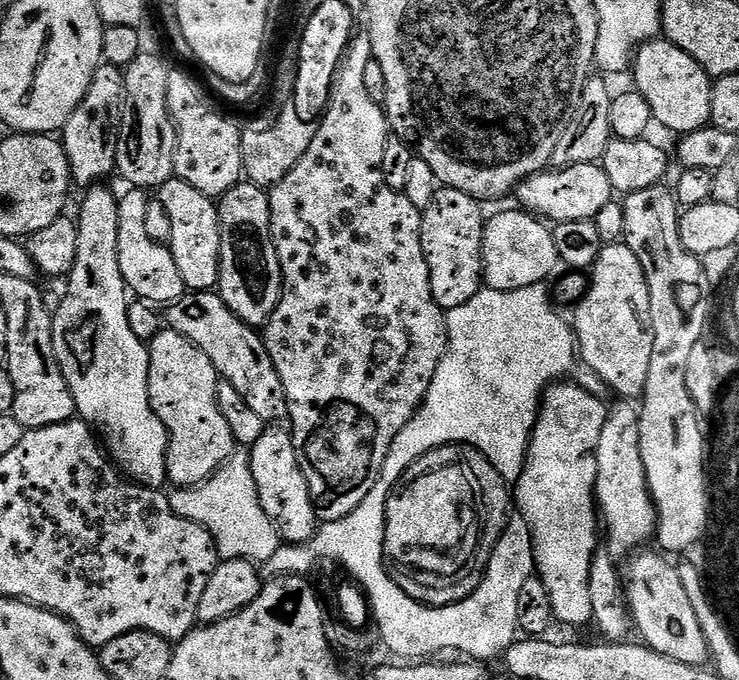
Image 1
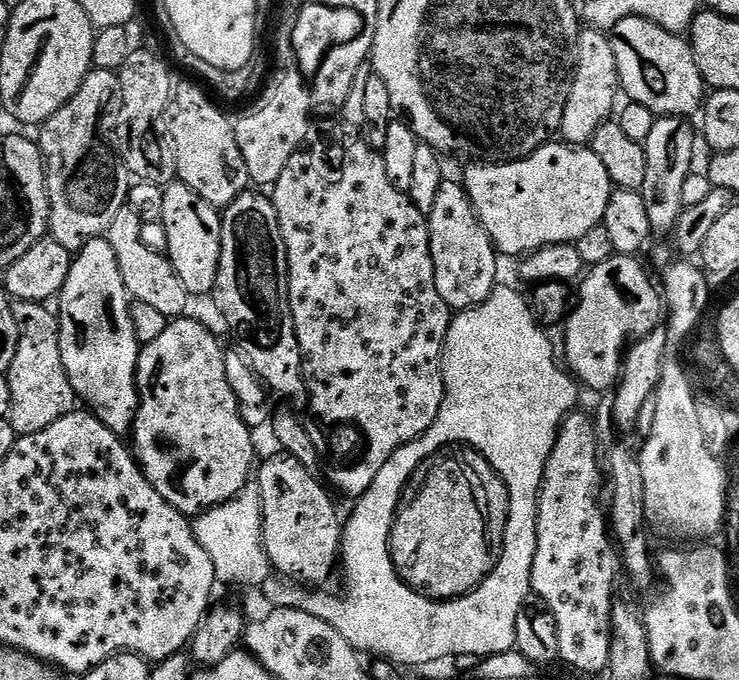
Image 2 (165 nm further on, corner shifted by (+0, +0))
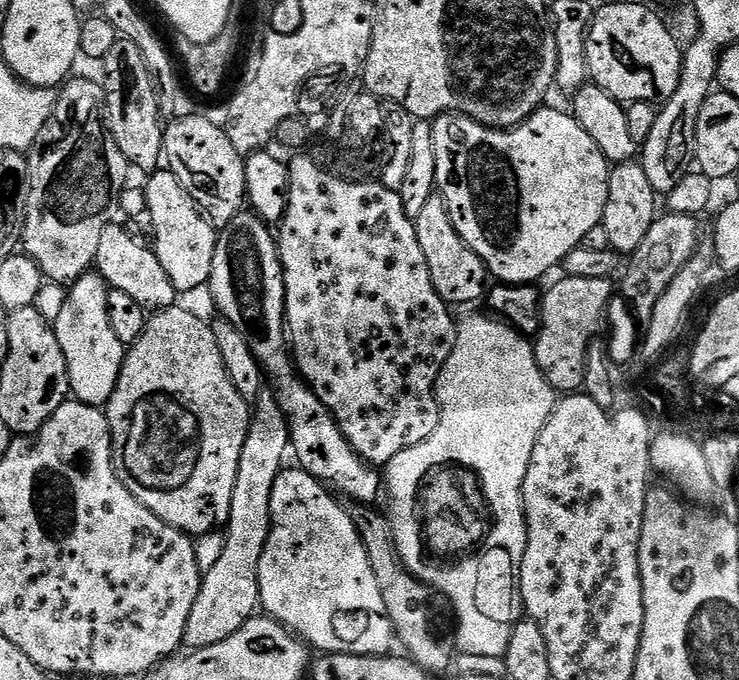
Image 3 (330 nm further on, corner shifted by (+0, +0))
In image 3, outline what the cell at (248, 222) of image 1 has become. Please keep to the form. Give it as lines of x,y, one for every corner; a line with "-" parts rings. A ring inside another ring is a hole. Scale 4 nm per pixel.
241,210
235,218
230,221
226,227
217,235
216,237
216,249
214,250
214,266
212,267
212,279
210,281
210,289
212,288
212,300
216,303
216,308
221,317
225,320
229,320
231,324
236,327
244,337
248,340
248,344
252,347
252,352
256,355
256,360
259,361
260,367
263,368
265,377
273,384
276,389
274,389
274,395
276,401
282,406
284,411
284,417
288,420
288,435
290,437
290,452
294,457
296,455
295,463
299,467
303,468
304,471
309,472
309,474
315,478
315,480
320,481
321,484
327,486
329,489
335,490
341,497
347,498
349,500
356,500
360,504
367,504
369,506
375,505
376,499
382,496
382,476
379,471
373,465
368,464
364,460
360,459
360,455
356,453
355,450
350,446
350,442
342,434
340,425
336,423
336,419
332,416
332,411
330,411
325,404
322,403
320,399
317,398
316,392
309,388
307,383
302,379
295,363
294,357
290,351
289,341
286,339
286,317
284,314
284,267
280,264
280,250
278,247
277,237
272,232
269,225
266,223
262,217
256,215
255,212
251,210

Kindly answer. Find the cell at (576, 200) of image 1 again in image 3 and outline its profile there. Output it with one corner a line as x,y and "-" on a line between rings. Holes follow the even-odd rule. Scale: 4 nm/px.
541,106
516,128
487,128
469,116
445,114
431,121
436,159
436,187
446,202
454,230
482,258
501,284
536,284
551,268
559,269
566,254
584,244
586,234
604,219
608,193
608,159
594,146
567,111

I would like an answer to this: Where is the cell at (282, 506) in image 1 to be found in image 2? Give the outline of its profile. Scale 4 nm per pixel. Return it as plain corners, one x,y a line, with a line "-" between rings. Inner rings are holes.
287,454
275,455
261,466
258,483
264,550
269,565
275,571
277,568
281,577
301,585
327,585
324,583
331,578
332,571
337,571
340,559
342,516
340,520
328,497
329,489
308,472
298,458

